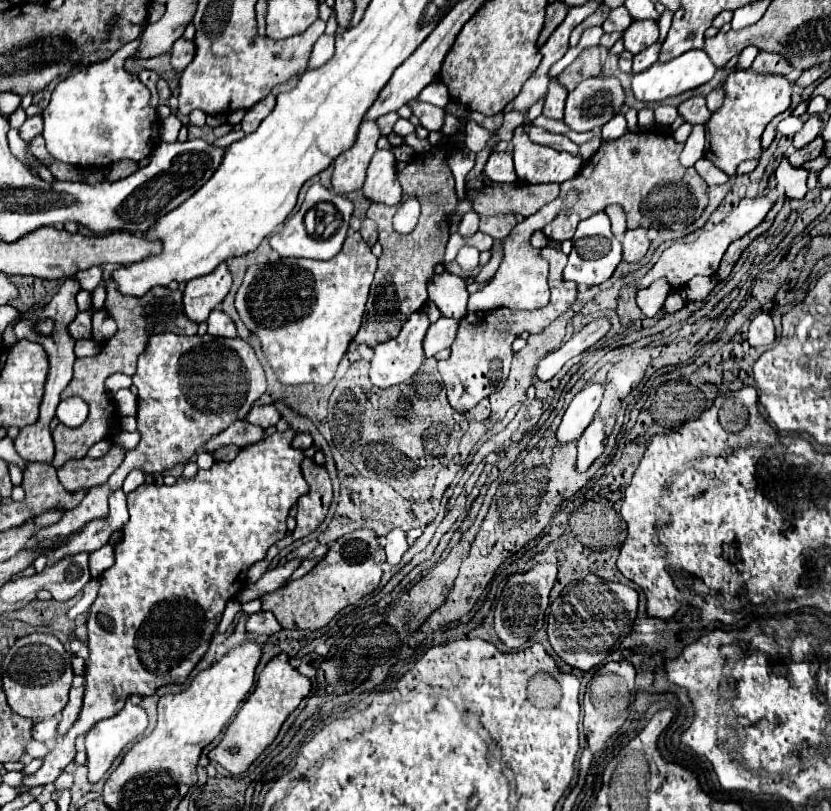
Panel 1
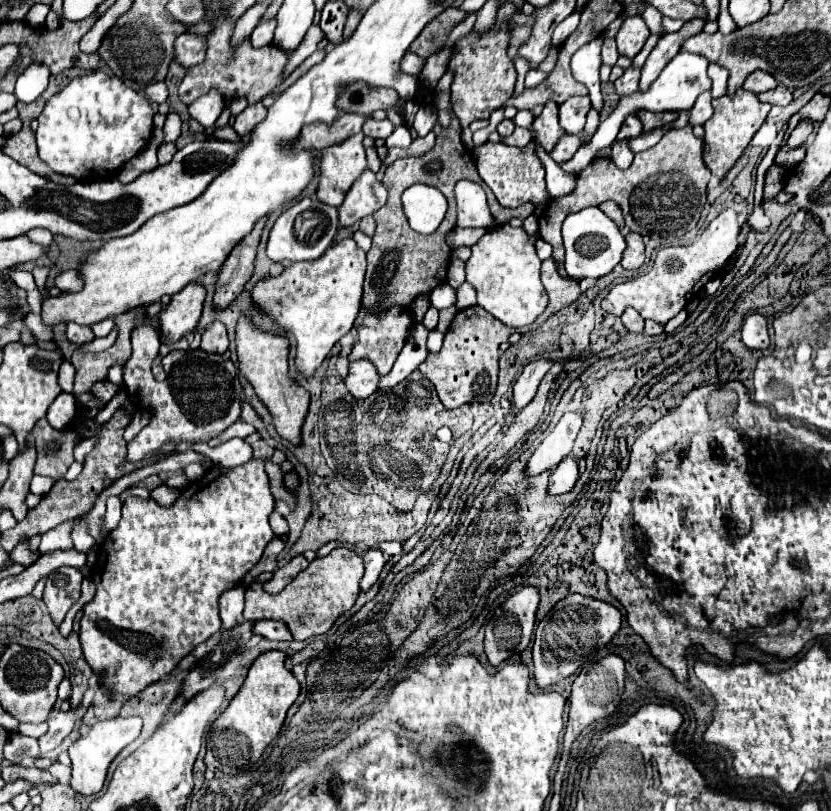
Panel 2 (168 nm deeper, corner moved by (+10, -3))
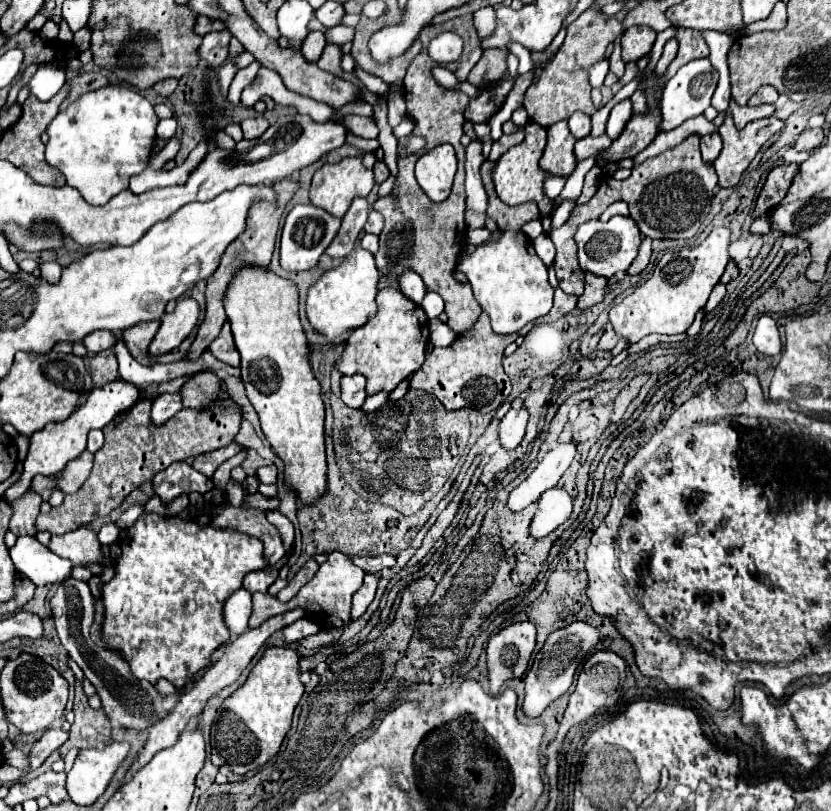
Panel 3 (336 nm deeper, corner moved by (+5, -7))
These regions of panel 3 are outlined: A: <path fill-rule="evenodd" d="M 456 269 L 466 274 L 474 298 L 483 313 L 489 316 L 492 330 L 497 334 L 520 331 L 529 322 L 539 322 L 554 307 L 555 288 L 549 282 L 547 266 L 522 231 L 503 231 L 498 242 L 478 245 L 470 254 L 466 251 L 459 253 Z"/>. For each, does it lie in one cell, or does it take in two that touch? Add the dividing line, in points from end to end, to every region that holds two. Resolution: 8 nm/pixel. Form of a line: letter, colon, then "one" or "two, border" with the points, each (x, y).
A: one

